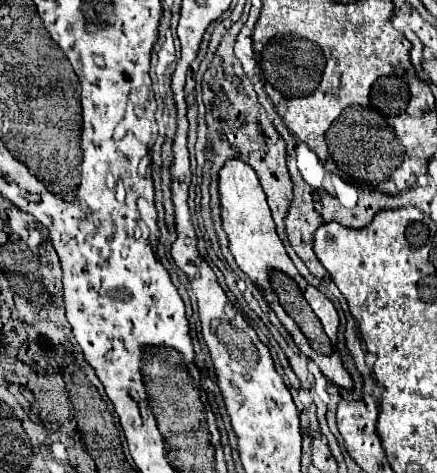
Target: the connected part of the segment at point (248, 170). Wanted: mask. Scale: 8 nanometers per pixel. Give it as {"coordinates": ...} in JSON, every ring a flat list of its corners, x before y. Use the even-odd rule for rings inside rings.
{"coordinates":[[240,159,226,161,224,167,220,169,218,193,220,193,222,229,224,229,226,237,228,237,230,253,234,255,238,267,240,267,240,269,244,271,244,275,250,277,250,279,256,283,256,287,264,293,264,299,268,301,270,309,278,315,280,323,282,323,282,325,286,327,286,331,292,335,292,339,296,341,296,345,300,347,300,351,302,351,306,357,310,357,310,359,320,367,320,371,322,371,332,383,344,387,344,389,350,389,350,387,352,387,352,379,350,379,350,375,346,373,346,369,342,367,340,355,338,355,338,353,318,355,318,353,310,347,308,339,304,337,304,333,300,331,300,327,294,323,294,319,290,319,290,317,286,315,286,311,284,311,282,305,278,303,276,293,274,293,274,291,270,289,270,285,268,285,268,269,280,269,280,271,284,271,286,275,290,275,290,277,298,283,298,287,302,289,302,295,306,297,306,301,308,301,308,305,312,307,312,311,314,311,314,313,318,315,318,319,322,321,322,327,324,327,326,335,330,337,330,341,336,341,338,313,336,313,332,301,330,301,324,293,320,293,316,287,308,285,306,279,296,271,292,259,288,257,288,253,286,253,286,249,284,249,284,243,280,241,278,233,276,233,274,221,272,221,272,217,270,217,270,207,268,207,268,203,266,203,266,195,264,195,264,191,262,191,262,187,260,187,260,181,258,181,256,171,254,171,252,167,248,167,248,163,244,163,244,161,240,161]]}

